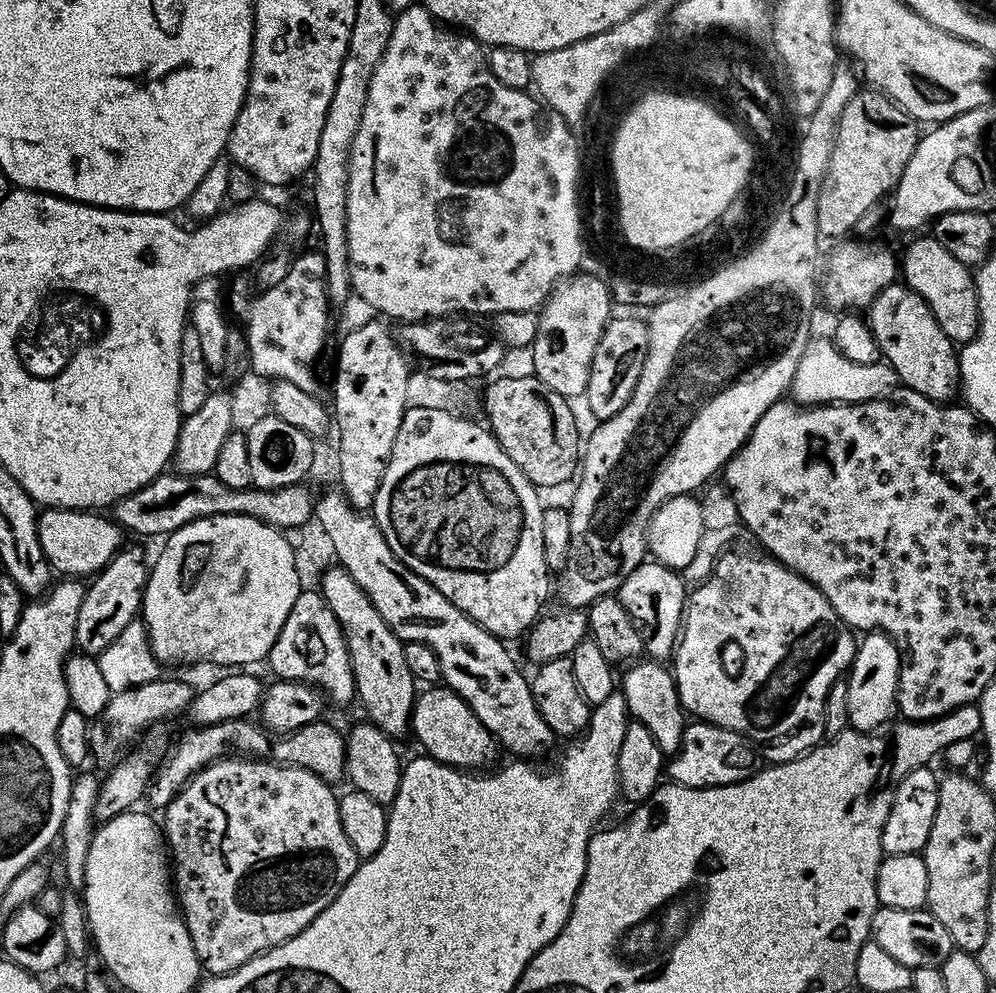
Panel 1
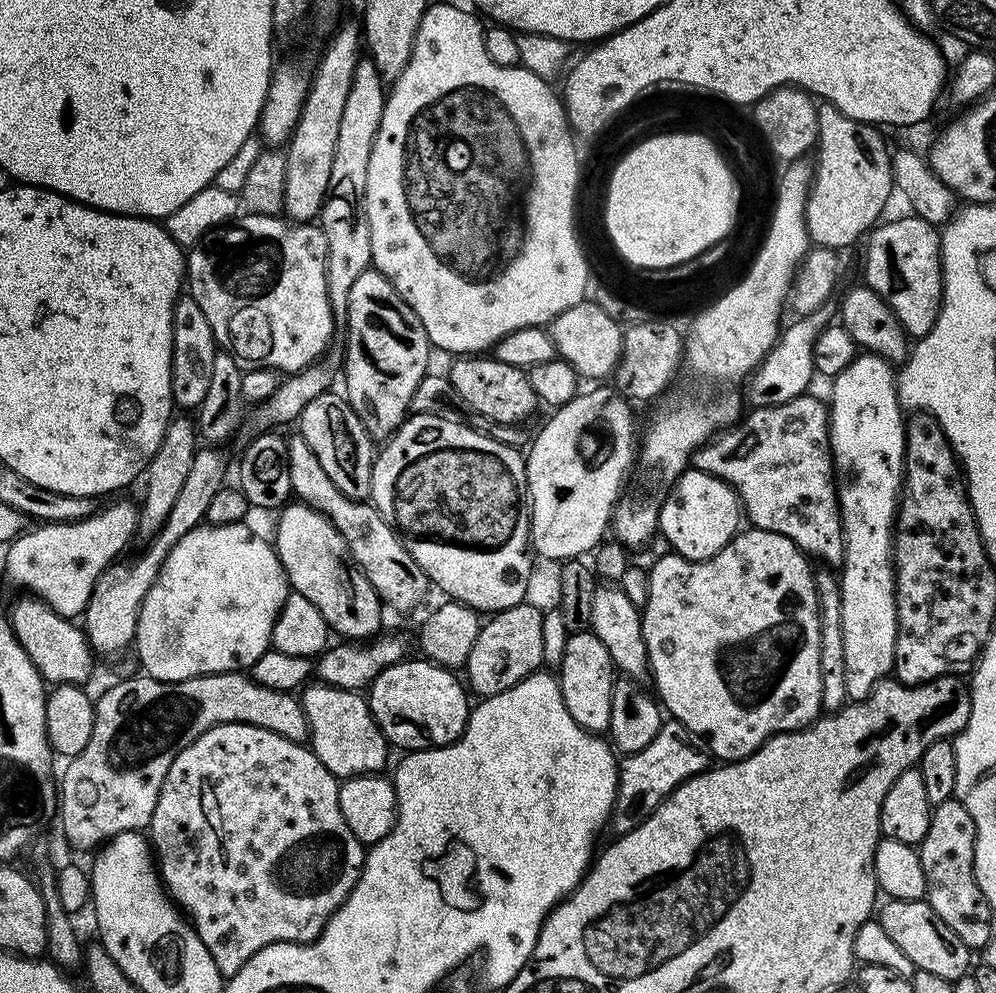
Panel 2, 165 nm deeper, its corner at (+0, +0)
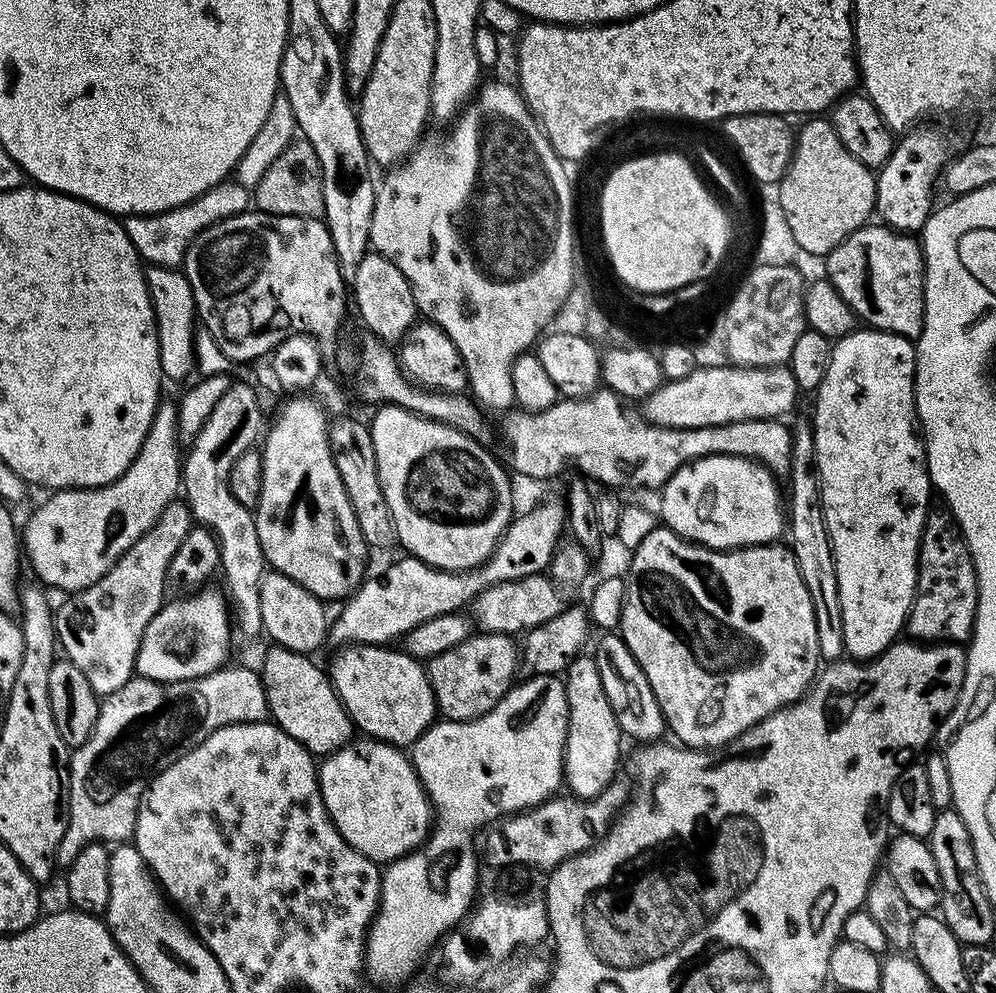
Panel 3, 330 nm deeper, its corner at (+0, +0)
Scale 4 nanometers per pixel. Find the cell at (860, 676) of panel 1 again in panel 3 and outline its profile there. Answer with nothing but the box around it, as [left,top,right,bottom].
[810,326,934,662]

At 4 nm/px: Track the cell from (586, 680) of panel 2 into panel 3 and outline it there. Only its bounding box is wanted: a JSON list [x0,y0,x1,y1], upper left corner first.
[564,654,622,800]

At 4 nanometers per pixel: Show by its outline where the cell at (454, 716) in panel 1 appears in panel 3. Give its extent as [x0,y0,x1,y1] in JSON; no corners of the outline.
[330,644,437,746]

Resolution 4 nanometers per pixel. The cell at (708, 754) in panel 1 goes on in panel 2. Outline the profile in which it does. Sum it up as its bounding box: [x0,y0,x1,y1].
[610,719,710,838]

